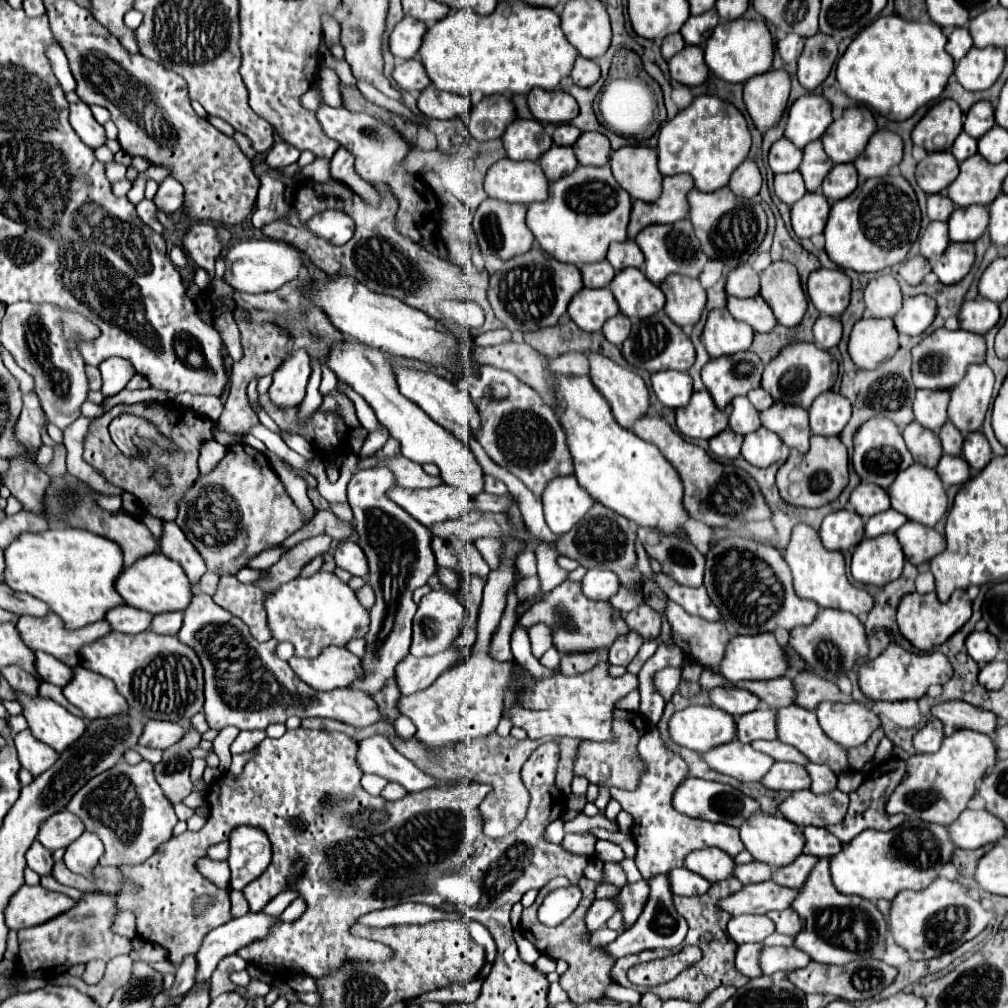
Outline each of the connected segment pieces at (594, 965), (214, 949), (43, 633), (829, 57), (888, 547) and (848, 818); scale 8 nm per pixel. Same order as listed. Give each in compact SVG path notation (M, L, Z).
M582 877L578 884L580 884L580 888L582 888L582 900L580 900L578 908L576 908L560 926L556 926L556 928L538 928L538 918L536 918L536 910L538 910L538 906L542 904L544 894L548 894L552 888L556 888L554 880L552 880L550 884L546 884L546 886L538 892L536 902L534 902L528 910L522 912L522 934L524 934L524 938L528 938L528 940L538 948L540 954L546 954L546 956L550 956L550 958L554 958L554 960L562 958L562 960L568 962L568 972L562 974L558 982L560 982L560 986L568 992L568 1000L570 1000L572 1004L576 1004L576 1006L582 1004L582 1002L598 1000L598 998L604 996L604 986L612 982L612 978L610 978L610 968L612 968L612 964L614 964L612 958L608 960L606 956L600 956L600 948L592 948L592 946L588 944L588 940L576 940L578 936L586 934L586 928L584 928L582 918L584 918L588 906L592 904L592 900L594 900L594 886L596 886L596 882Z
M248 912L242 918L234 918L224 926L214 928L204 940L200 950L196 952L196 960L198 960L198 968L196 968L196 982L208 980L212 976L212 972L216 970L218 962L228 956L234 954L238 948L260 940L262 936L268 934L268 928L276 922L278 918L266 916L262 912Z
M46 614L42 618L36 618L36 616L20 616L18 622L16 622L16 628L20 632L20 638L24 640L24 644L30 648L30 650L42 650L42 652L48 652L52 654L54 658L58 658L60 662L64 662L66 666L76 666L80 662L78 658L78 650L84 646L84 644L90 644L94 642L96 638L102 638L104 634L110 632L110 624L106 620L98 620L98 622L92 622L92 624L86 624L78 630L66 630L64 628L64 622L56 616L56 614Z
M814 34L806 38L806 46L798 58L798 82L806 90L814 90L820 86L826 76L830 74L834 62L838 56L838 46L834 38L828 38L828 34Z
M896 534L864 538L852 554L852 576L860 584L886 586L902 574L904 554Z
M888 758L888 760L880 762L880 764L876 764L876 768L872 770L872 774L860 784L860 788L854 790L854 792L850 792L848 812L846 812L844 820L840 824L824 826L824 828L830 830L842 844L848 844L862 830L868 830L868 828L872 828L872 830L890 830L890 828L900 826L906 816L904 814L894 814L894 816L886 814L884 804L888 800L890 790L894 790L900 784L900 780L904 778L904 774L906 774L906 762L902 758Z

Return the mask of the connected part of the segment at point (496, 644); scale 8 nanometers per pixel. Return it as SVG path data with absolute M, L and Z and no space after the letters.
M514 588L510 590L508 594L508 602L506 602L506 610L504 610L504 616L502 616L502 622L498 626L498 630L494 632L494 642L492 642L492 648L490 648L490 654L496 658L496 660L506 660L506 662L512 662L514 656L512 656L512 650L510 650L510 636L512 636L512 630L516 626L516 606L518 606L518 600L516 600L516 594L514 594Z

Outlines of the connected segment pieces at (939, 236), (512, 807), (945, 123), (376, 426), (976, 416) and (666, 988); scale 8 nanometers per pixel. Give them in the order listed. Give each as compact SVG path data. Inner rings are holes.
M930 222L920 238L920 254L934 264L944 254L948 244L950 238L948 238L946 222Z
M308 718L308 720L302 720L302 726L304 728L316 728L316 730L328 730L328 732L344 732L348 734L350 738L354 740L364 740L372 734L386 734L392 742L392 746L404 754L408 760L412 760L420 770L428 772L430 776L438 778L438 780L446 780L446 782L458 782L458 780L470 780L470 782L480 782L480 784L490 784L492 786L492 792L488 794L488 798L480 804L480 810L482 810L482 818L484 818L484 828L486 828L486 834L490 836L506 836L510 834L526 816L526 810L528 810L528 790L524 790L524 784L520 780L520 768L522 764L528 760L528 756L538 748L538 740L512 740L510 736L508 738L500 738L498 734L490 734L486 738L478 738L478 740L466 740L466 742L460 742L460 744L454 744L446 750L442 750L442 756L440 754L432 754L426 752L426 748L416 740L412 738L410 742L404 742L404 740L398 740L396 734L394 734L394 728L386 722L376 722L376 724L370 724L366 728L354 728L354 726L346 726L342 722L336 722L336 720L330 720L330 718Z
M940 100L914 126L912 142L928 152L947 150L962 132L962 112L954 100Z
M338 382L338 388L340 388L340 392L344 392L344 394L354 402L354 406L356 406L356 416L358 416L362 428L366 428L370 434L382 428L382 424L378 422L374 410L364 402L364 398L362 398L360 394L356 394L354 390L350 390L350 386L344 386L342 382Z
M986 366L986 374L974 368L966 370L966 376L954 386L948 406L948 420L966 436L982 428L986 410L992 400L994 372Z
M730 876L722 882L714 882L710 886L710 890L702 896L694 896L694 898L686 898L686 896L674 896L674 906L678 906L678 910L684 910L684 918L688 920L688 936L684 940L684 944L698 944L698 948L702 950L702 960L696 962L694 966L682 970L676 978L672 978L666 984L656 986L654 990L658 992L658 996L662 1000L670 1000L670 998L678 998L678 1000L688 1000L688 1002L702 1002L706 998L708 992L712 992L714 988L722 986L722 984L730 984L730 986L744 986L748 982L748 978L744 974L740 974L734 968L734 952L738 948L738 944L734 944L734 940L726 934L726 924L730 920L730 914L726 914L724 910L716 908L716 902L728 894L732 894L734 890L740 890L742 884Z

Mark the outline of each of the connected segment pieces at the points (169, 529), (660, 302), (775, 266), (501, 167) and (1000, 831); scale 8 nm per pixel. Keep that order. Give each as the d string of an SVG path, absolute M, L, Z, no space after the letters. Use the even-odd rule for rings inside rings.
M164 522L164 534L160 538L160 550L168 558L180 562L190 582L198 582L198 578L206 572L206 562L202 562L198 550L190 546L190 540L184 538L182 530L176 522Z
M640 268L618 272L610 282L610 290L620 306L620 312L630 318L648 318L664 308L664 294L660 286L652 284Z
M772 262L760 274L760 282L760 296L772 308L776 322L788 328L798 326L808 302L796 268L790 262Z
M502 158L490 166L484 190L490 198L502 202L532 204L548 198L550 182L544 178L538 161L514 161Z
M966 808L960 814L960 818L956 818L956 822L948 826L948 834L956 848L976 850L988 842L1000 840L1006 834L1006 830L998 818L986 812L986 808L979 810Z

